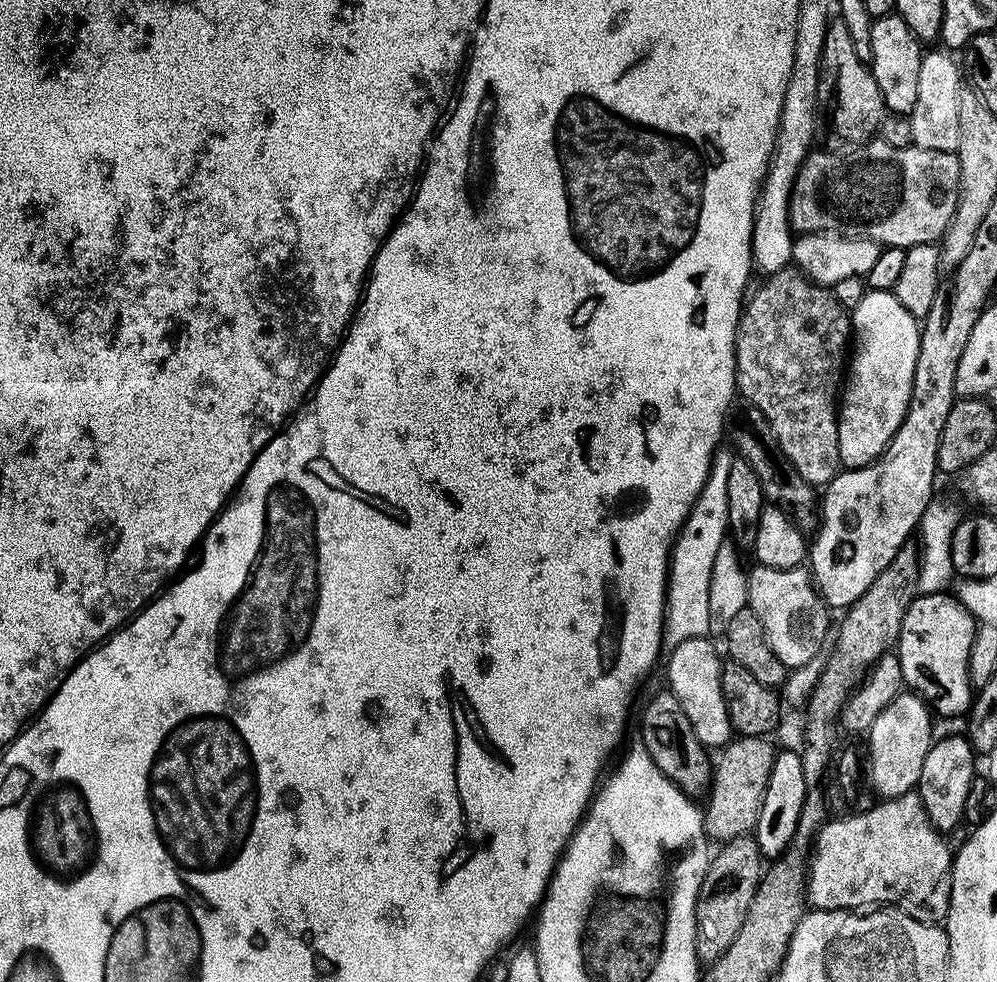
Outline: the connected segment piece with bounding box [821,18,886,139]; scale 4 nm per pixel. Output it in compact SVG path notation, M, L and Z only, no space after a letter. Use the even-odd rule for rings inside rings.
M840 18L833 19L828 25L821 67L823 69L830 67L832 72L836 72L836 92L840 92L840 96L836 96L836 104L840 104L840 112L828 114L830 124L836 127L838 133L846 132L850 138L869 137L884 123L886 115L884 99L878 90L877 83L874 82L871 69L865 64L865 61L858 58L850 32Z

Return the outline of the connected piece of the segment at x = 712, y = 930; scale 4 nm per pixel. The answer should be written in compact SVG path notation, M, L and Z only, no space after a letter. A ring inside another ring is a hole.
M749 834L725 841L715 849L704 871L696 903L696 958L707 966L730 950L730 942L746 922L746 910L754 902L754 894L762 879L762 857L755 835Z

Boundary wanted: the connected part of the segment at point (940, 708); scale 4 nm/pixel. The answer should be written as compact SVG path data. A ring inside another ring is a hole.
M947 591L916 595L906 610L906 618L902 618L902 630L894 652L900 657L904 684L921 696L937 717L963 717L972 707L974 689L968 667L977 623L976 617Z

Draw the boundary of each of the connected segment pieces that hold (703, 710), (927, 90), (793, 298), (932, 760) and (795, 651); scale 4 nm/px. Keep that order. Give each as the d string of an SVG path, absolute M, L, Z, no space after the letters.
M699 636L682 642L677 648L671 649L668 660L667 687L671 689L675 698L682 704L690 725L694 728L698 742L708 750L724 748L734 733L731 719L728 716L727 702L724 700L720 670L722 657L716 653L716 648L711 644L711 639Z
M925 51L920 58L918 70L918 100L914 102L910 119L912 122L912 144L931 151L955 153L960 147L960 123L958 122L958 98L962 91L962 68L951 60L949 53Z
M785 270L783 272L775 272L772 275L769 275L767 279L764 281L765 284L761 286L760 289L757 290L756 293L751 293L750 299L747 301L746 307L743 309L740 324L736 327L736 387L738 389L739 395L742 397L745 396L747 403L756 407L758 410L762 412L765 416L766 421L769 422L770 426L773 428L773 432L776 435L777 442L780 443L780 448L785 454L785 458L787 458L791 464L791 471L800 475L805 482L813 486L827 486L829 482L836 477L837 472L841 471L842 465L840 462L840 451L838 450L838 422L836 421L836 417L838 415L838 397L842 392L842 381L846 376L846 361L850 356L850 341L853 339L852 334L852 317L850 315L849 309L845 308L844 305L839 304L836 301L836 293L835 291L829 290L825 285L818 284L810 280L807 276L801 274L796 270Z
M967 735L944 736L935 741L932 749L926 754L926 762L922 762L922 774L918 791L926 806L926 814L939 832L949 834L956 827L961 827L966 806L966 793L970 791L970 782L974 775L972 769L974 753L968 743Z
M756 564L748 572L748 607L762 622L770 650L778 654L778 662L795 670L808 664L820 652L824 639L829 639L828 615L830 609L816 589L816 581L807 567L778 570L765 564Z

